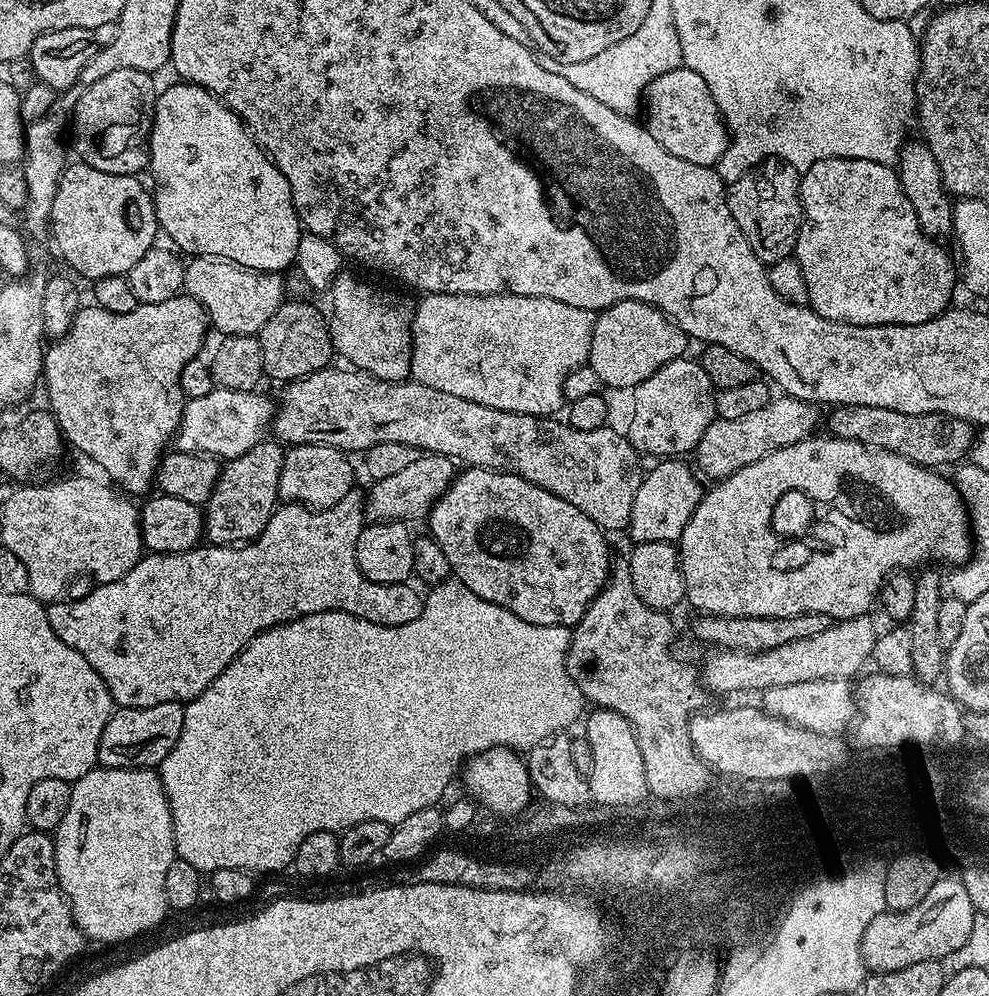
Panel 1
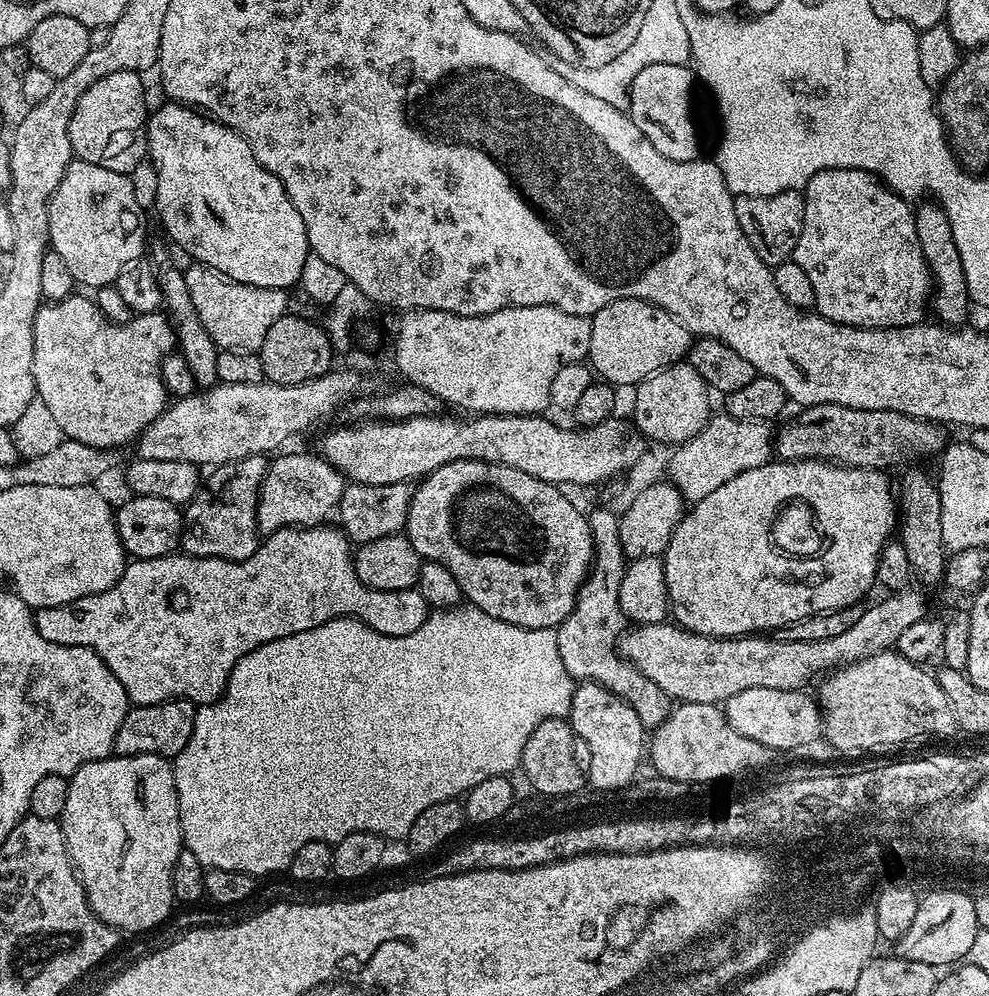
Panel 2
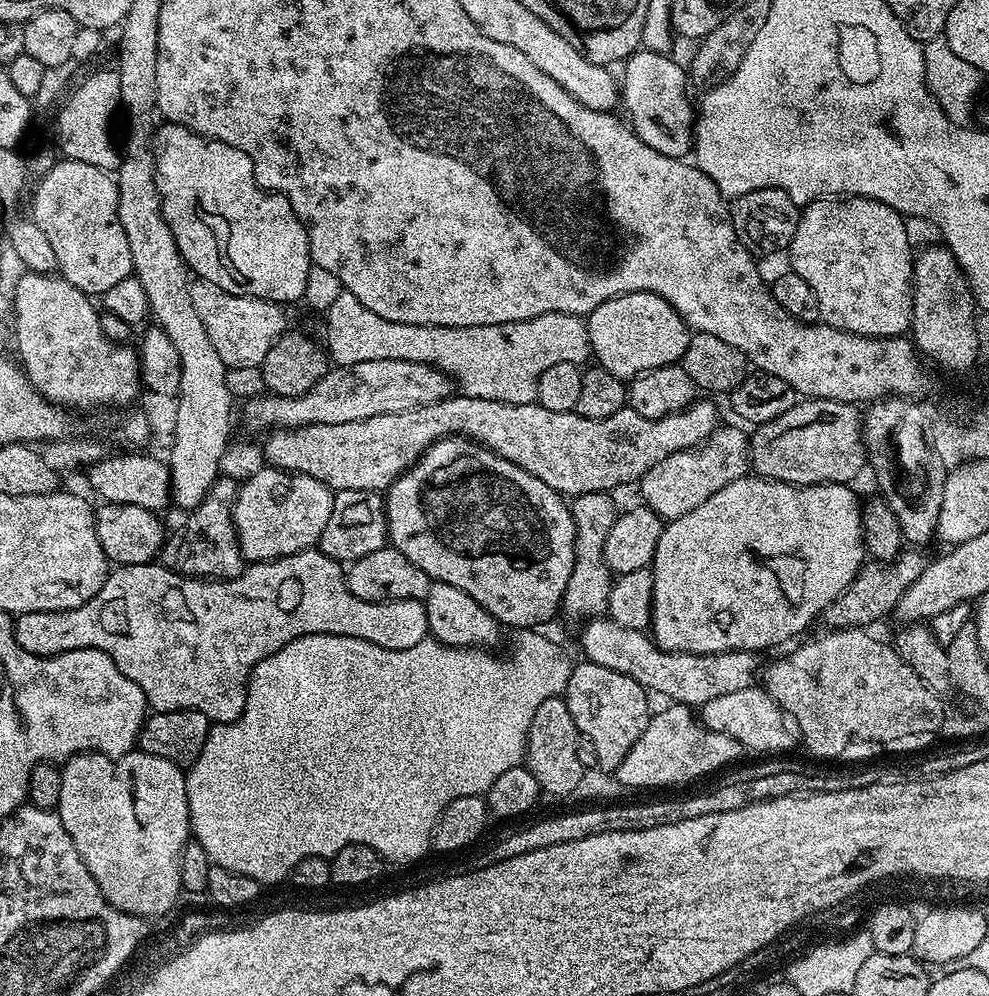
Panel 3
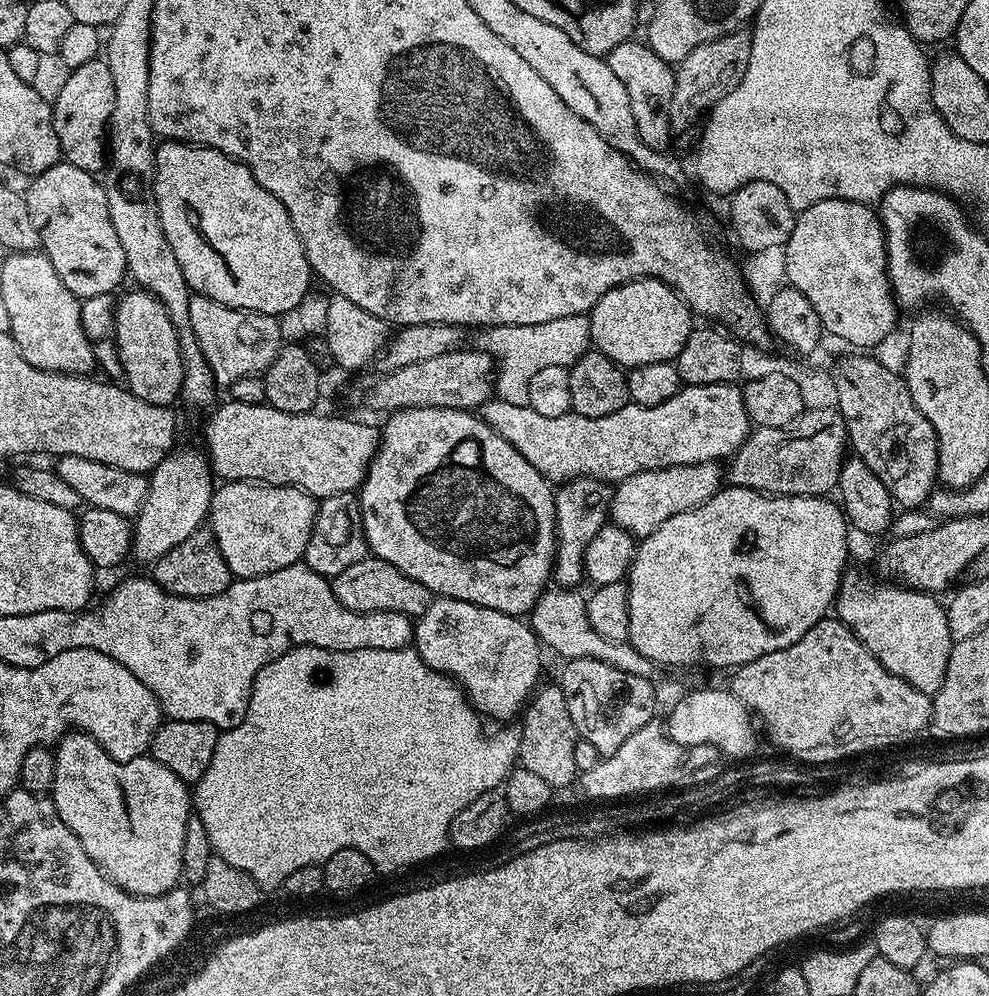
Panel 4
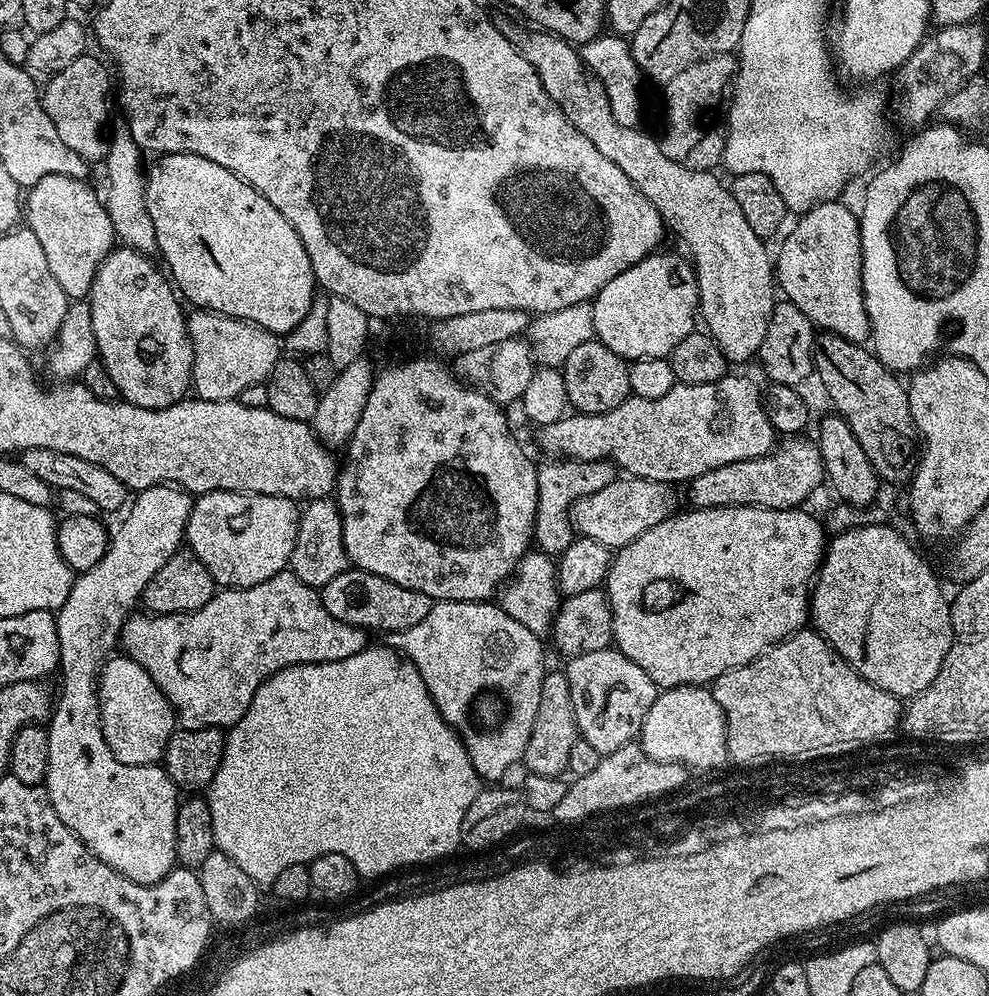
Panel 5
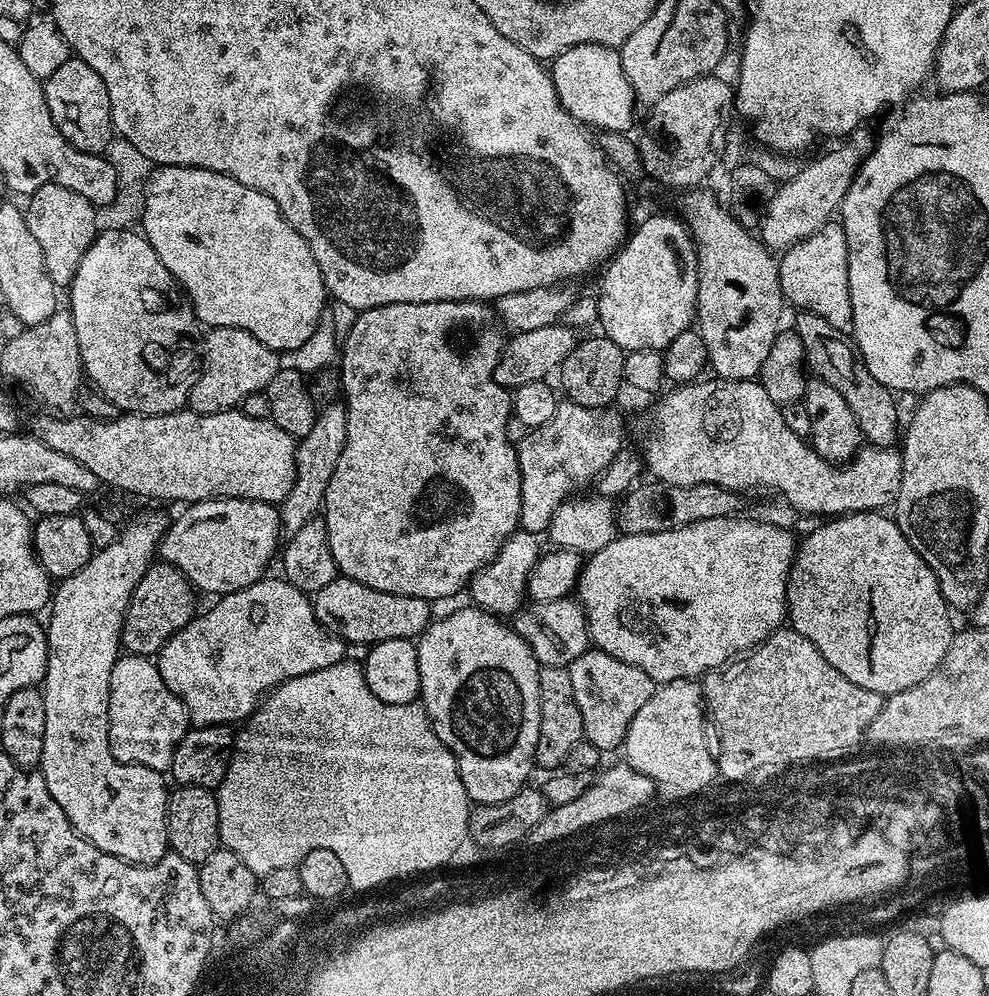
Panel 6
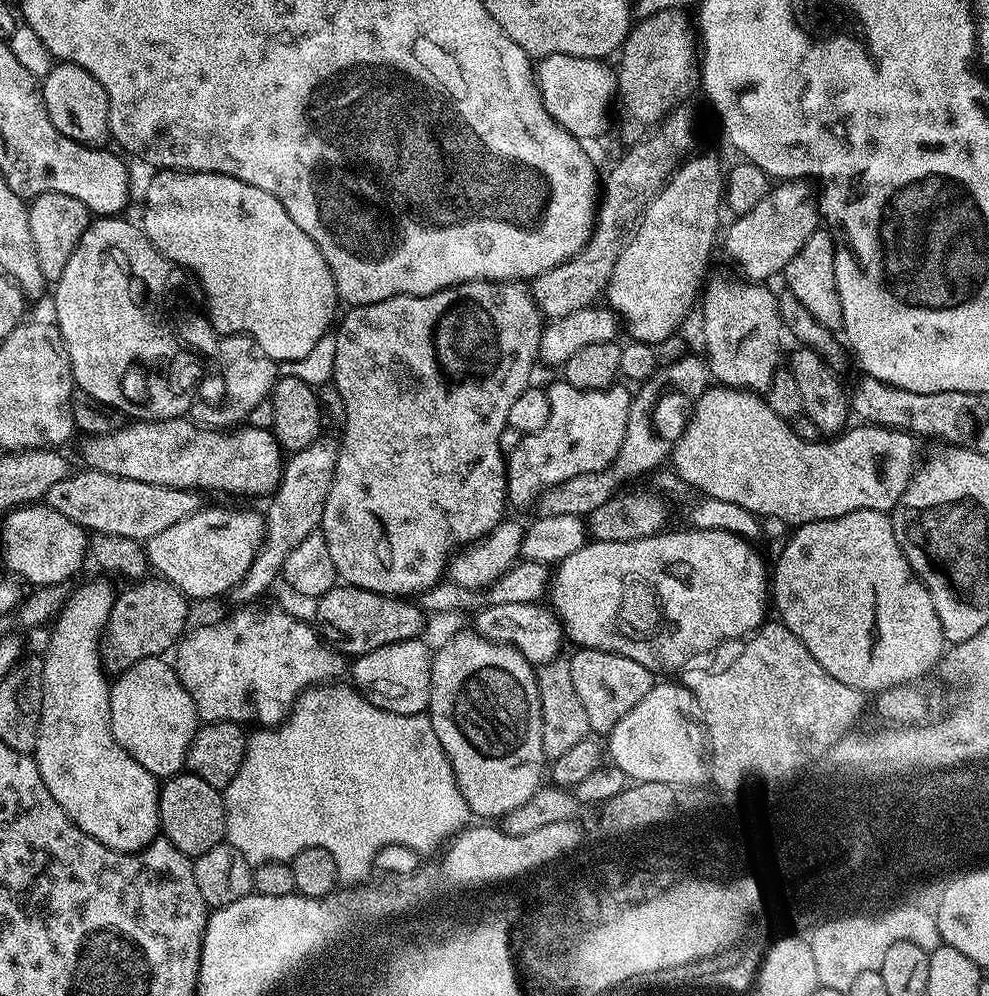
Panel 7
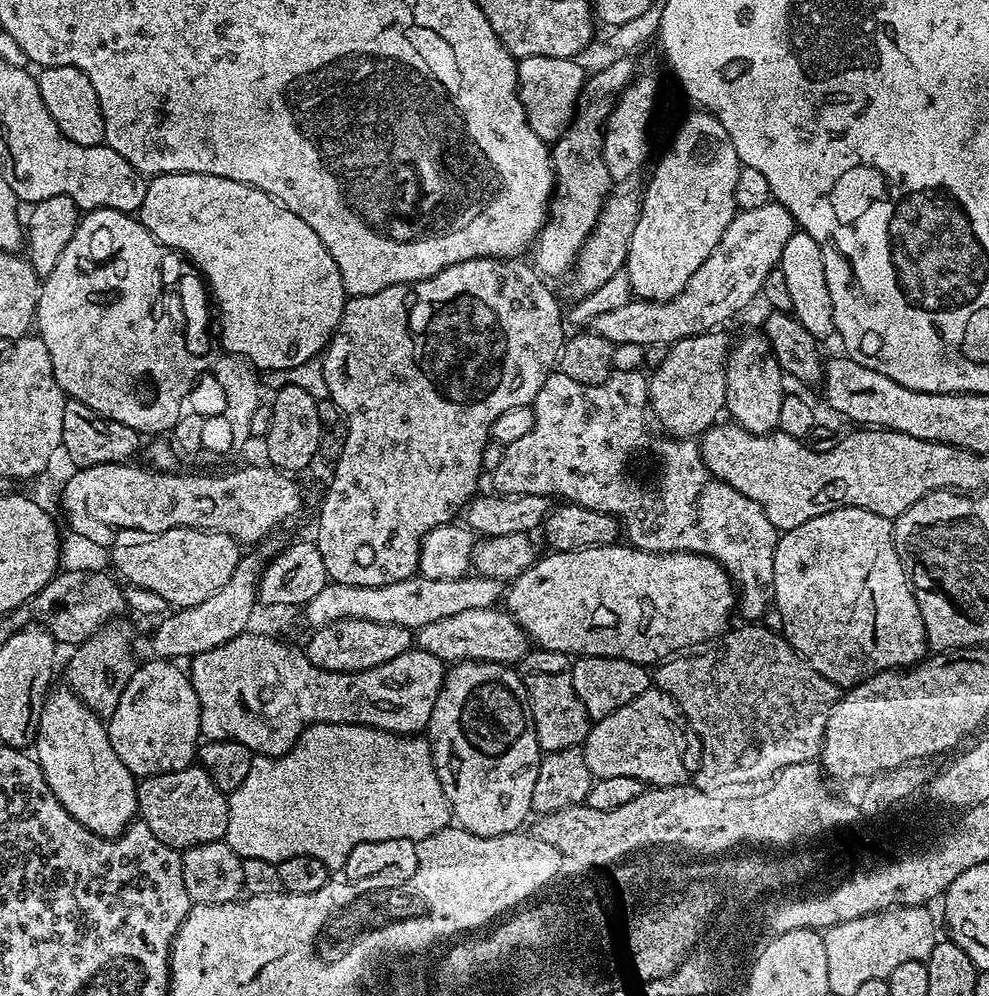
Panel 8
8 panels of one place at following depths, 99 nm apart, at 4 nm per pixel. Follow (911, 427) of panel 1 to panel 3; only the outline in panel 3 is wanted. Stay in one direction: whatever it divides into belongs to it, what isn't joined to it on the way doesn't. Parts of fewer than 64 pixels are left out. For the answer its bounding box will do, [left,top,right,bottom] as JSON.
[748,398,866,485]

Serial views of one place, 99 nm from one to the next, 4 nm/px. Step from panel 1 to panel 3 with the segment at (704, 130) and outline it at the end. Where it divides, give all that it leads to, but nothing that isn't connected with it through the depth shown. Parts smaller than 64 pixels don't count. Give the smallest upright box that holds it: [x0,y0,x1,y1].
[622,50,694,160]

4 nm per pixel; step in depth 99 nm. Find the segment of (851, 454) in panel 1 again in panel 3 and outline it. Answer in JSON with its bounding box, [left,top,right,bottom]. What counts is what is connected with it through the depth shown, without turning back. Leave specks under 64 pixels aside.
[650,474,866,654]

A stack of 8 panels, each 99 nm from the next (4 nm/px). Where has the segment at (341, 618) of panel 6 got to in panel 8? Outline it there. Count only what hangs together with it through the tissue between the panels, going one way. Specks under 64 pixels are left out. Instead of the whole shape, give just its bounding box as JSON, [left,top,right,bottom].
[306,618,414,672]

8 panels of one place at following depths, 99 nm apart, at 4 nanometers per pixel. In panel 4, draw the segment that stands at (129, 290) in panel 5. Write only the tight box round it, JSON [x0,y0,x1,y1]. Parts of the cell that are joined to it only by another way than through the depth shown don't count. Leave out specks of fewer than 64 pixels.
[114,290,182,406]

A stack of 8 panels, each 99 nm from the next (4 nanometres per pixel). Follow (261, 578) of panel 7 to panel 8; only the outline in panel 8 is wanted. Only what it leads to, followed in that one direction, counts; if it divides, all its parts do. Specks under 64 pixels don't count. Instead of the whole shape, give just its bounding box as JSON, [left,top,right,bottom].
[143,534,282,662]

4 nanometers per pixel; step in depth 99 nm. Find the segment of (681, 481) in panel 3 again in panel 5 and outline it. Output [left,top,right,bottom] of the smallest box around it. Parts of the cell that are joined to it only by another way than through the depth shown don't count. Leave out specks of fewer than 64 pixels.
[572,478,677,550]

